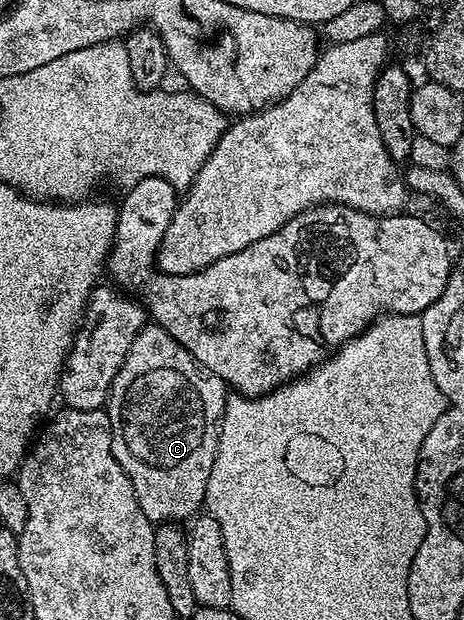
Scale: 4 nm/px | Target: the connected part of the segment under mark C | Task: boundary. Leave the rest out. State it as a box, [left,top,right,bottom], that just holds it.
[104,323,228,523]

